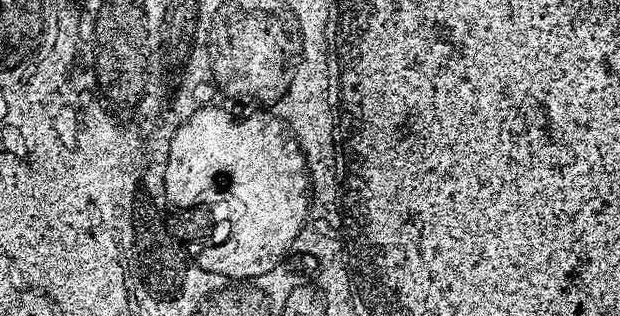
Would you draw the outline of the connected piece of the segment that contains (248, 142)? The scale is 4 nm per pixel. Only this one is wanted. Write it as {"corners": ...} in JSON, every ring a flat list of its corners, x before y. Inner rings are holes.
{"corners":[[202,110,202,114,178,134,164,198,169,209,171,206,178,210,178,218,184,225,194,226,190,230,192,261,208,272,229,278,259,278,264,272,277,268,285,259,282,257,291,253,310,216,302,157,286,130,282,130,278,122,270,122,270,118,254,118,254,122,234,126,234,122,230,122,226,114,218,114,218,110]]}

